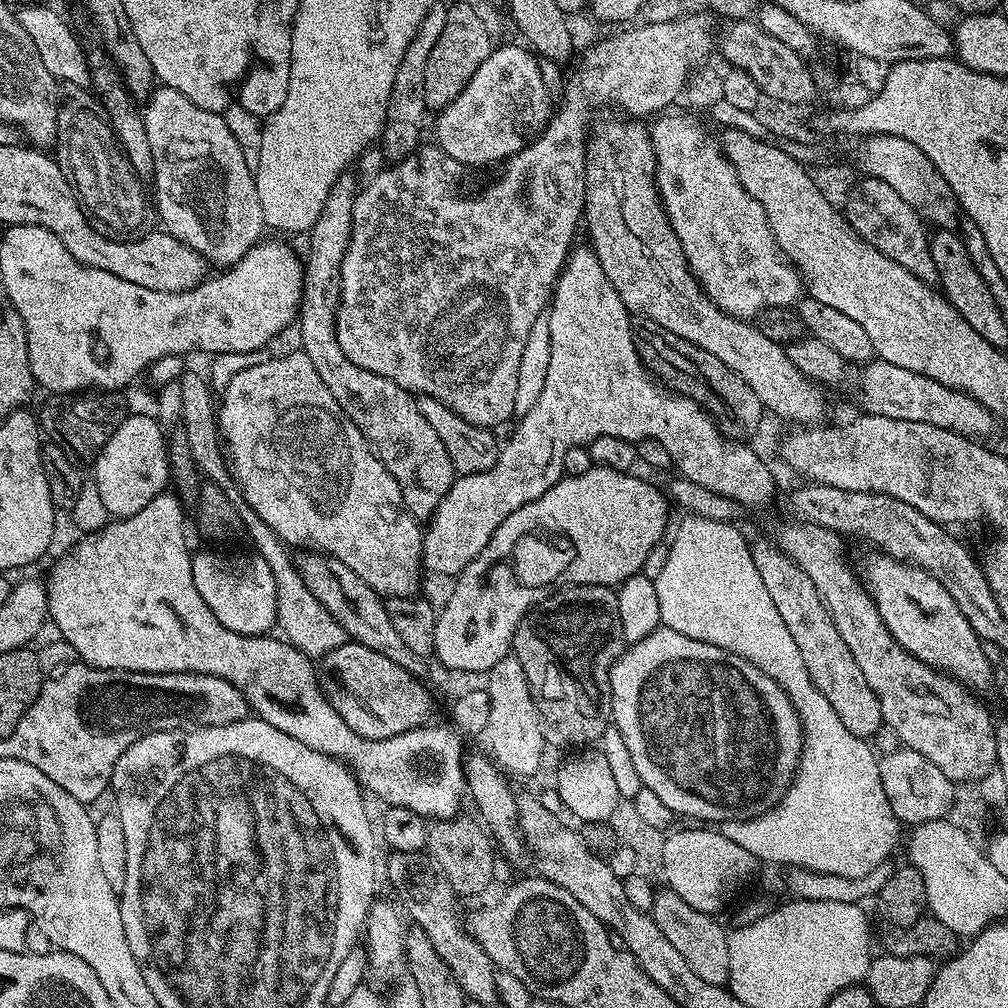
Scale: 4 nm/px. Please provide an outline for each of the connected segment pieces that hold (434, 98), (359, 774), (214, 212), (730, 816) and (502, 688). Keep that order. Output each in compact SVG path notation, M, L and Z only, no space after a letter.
M461 2L447 5L446 27L443 28L438 42L434 42L434 50L430 50L430 58L426 58L426 109L439 110L445 108L474 78L478 66L486 62L494 47L492 36L488 33L488 24L481 13L470 5Z
M175 494L158 495L138 513L130 514L129 517L124 519L113 519L105 524L98 534L88 534L80 538L84 540L78 541L53 566L52 573L46 576L48 615L51 623L56 623L56 628L60 631L59 635L62 639L73 647L75 655L83 663L95 668L113 668L114 670L126 670L127 672L197 672L198 674L210 674L211 676L222 678L226 682L233 684L243 694L249 709L259 719L270 722L270 726L278 726L278 730L282 730L282 734L290 734L290 738L298 738L298 742L302 742L302 746L310 746L310 750L318 750L318 754L326 754L336 760L343 760L352 769L361 789L368 794L373 792L378 799L385 800L383 802L385 805L409 808L414 810L414 814L423 816L429 821L450 820L457 815L461 811L460 799L465 799L466 796L466 785L464 783L466 751L464 752L464 744L460 741L459 734L452 728L432 728L433 726L421 726L409 732L403 732L397 736L382 738L381 740L367 740L358 734L354 734L354 730L350 730L350 726L346 726L346 722L342 722L338 710L334 710L332 703L324 696L324 691L320 688L317 669L306 654L299 652L293 644L289 644L283 638L275 640L275 635L272 634L262 636L234 634L234 630L226 630L226 626L222 626L222 622L218 622L218 618L214 618L210 606L206 606L206 602L202 600L202 594L198 594L198 586L194 586L192 552L190 547L188 548L187 538L184 537L184 511L186 511L186 508L179 496Z
M157 87L152 95L148 97L142 108L147 137L150 138L151 153L154 154L154 174L150 183L151 187L156 188L156 200L154 196L154 208L160 211L160 220L163 231L169 232L174 238L178 238L186 246L190 246L198 255L204 257L209 265L224 264L220 266L231 266L237 264L243 256L251 250L254 245L260 243L266 232L264 215L262 214L262 202L258 202L258 190L256 189L256 178L246 166L246 158L242 158L242 150L238 150L238 142L234 142L234 134L226 126L223 115L219 112L202 110L202 106L194 106L186 94L178 94L178 90L173 88Z
M659 627L653 630L649 636L642 638L636 644L628 644L623 654L614 662L610 674L610 690L612 691L612 719L611 723L622 734L626 747L630 750L630 758L638 769L638 778L643 787L654 790L666 806L677 817L693 815L703 822L723 822L725 820L751 820L753 816L760 816L763 812L770 811L775 804L792 786L796 769L799 766L800 755L803 754L804 732L800 724L799 716L790 702L790 698L762 670L758 670L750 662L746 662L740 656L732 652L722 650L713 644L698 642L694 638L686 638L686 634L678 634L678 630L670 630Z
M515 654L502 658L486 673L486 691L490 698L488 711L488 744L491 755L505 773L516 776L532 776L540 768L544 760L544 725L536 709L534 698L530 694L530 682L526 682L526 674L522 671L522 662L518 662Z

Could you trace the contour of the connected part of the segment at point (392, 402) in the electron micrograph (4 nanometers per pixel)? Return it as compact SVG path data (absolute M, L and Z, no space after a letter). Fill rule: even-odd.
M351 171L343 172L338 182L334 182L326 198L326 206L322 206L322 214L318 214L318 222L314 222L311 232L306 236L308 256L306 255L304 290L298 313L299 347L306 358L314 362L318 378L326 382L338 406L342 406L350 422L358 426L358 430L371 444L376 457L386 466L394 482L398 482L405 509L417 521L428 522L458 475L456 467L450 462L450 454L446 454L446 446L442 446L442 438L438 438L438 434L430 427L430 422L422 418L417 397L402 386L390 382L390 378L382 378L382 374L370 374L370 370L354 366L354 362L350 362L350 358L342 354L342 346L338 346L336 337L336 311L340 308L340 271L346 246L350 246L354 202L358 191L358 183L356 184L352 175Z

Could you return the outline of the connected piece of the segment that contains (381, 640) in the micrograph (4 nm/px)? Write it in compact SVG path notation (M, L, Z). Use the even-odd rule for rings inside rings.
M312 550L306 552L302 558L299 557L297 568L314 598L330 611L331 617L342 626L343 632L353 643L367 646L370 650L385 655L390 662L402 666L402 670L412 676L427 677L429 661L423 656L416 656L410 646L399 637L399 633L391 625L390 616L385 612L383 597L354 573L350 566L346 566L341 559Z

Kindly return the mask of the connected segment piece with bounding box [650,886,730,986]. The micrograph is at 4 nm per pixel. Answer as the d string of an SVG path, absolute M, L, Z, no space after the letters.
M667 886L661 887L657 891L650 915L652 921L658 926L658 930L662 930L662 934L666 934L666 939L674 945L674 950L678 950L678 954L682 954L682 958L686 958L686 962L690 962L690 970L694 970L694 974L698 974L698 978L702 978L702 982L727 985L728 971L730 970L728 932L716 921L715 915L686 906L686 902L682 902L682 898L678 898L678 894L674 894L672 889Z

